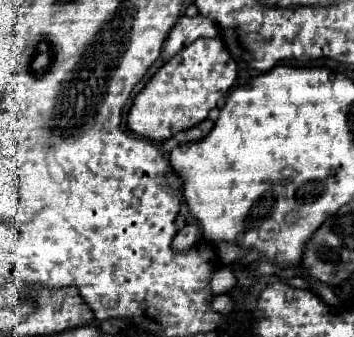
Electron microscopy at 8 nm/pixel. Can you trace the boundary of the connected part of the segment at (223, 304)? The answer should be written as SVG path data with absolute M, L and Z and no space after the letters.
M217 295L213 299L211 307L219 313L233 313L233 299L231 299L231 295Z

